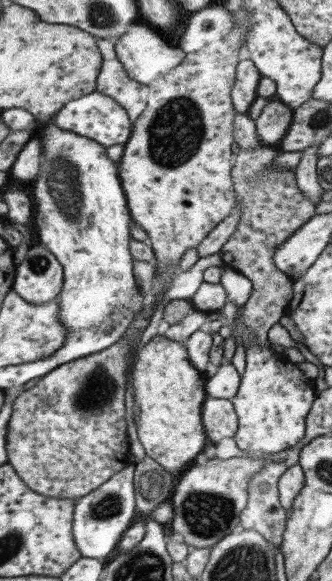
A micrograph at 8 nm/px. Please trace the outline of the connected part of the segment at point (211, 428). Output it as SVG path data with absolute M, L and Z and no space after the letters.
M207 397L204 403L204 425L210 443L225 437L235 437L240 427L240 419L235 413L236 406L230 399Z

